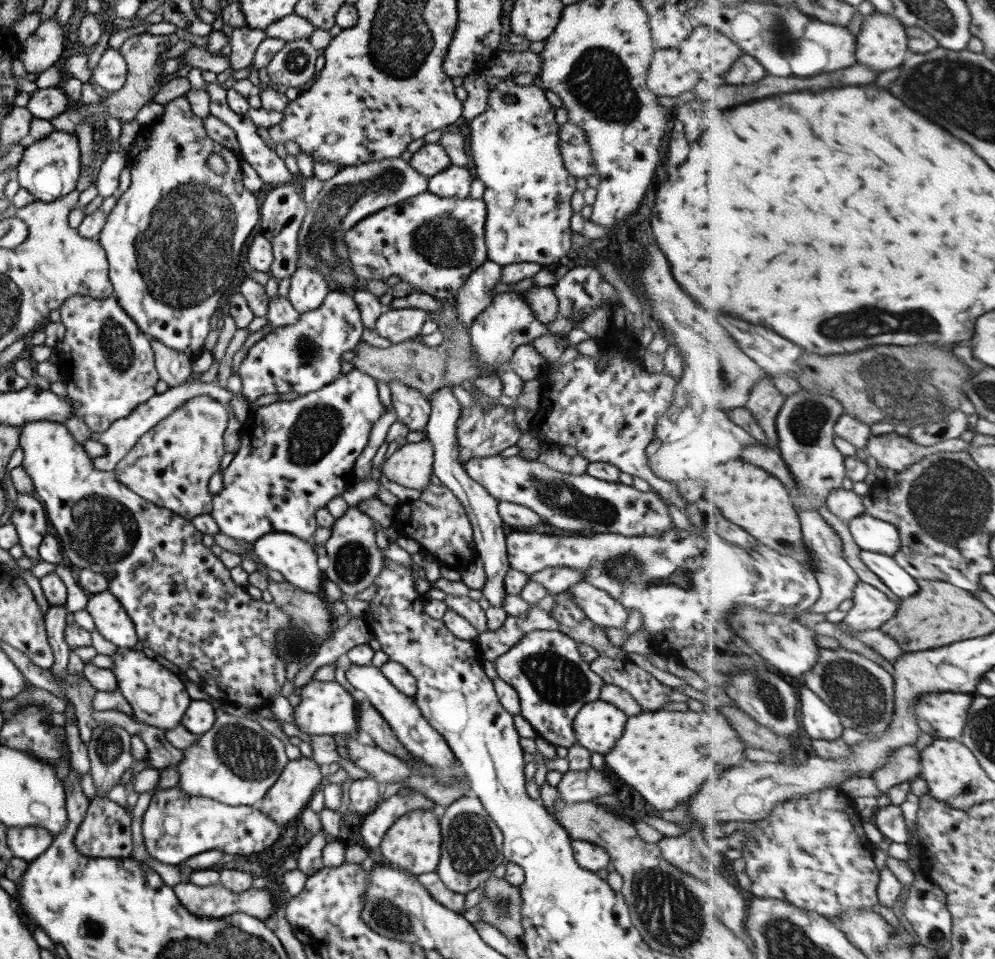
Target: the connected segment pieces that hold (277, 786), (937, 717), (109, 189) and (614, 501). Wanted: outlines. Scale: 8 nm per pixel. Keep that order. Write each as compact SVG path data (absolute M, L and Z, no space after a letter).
M300 757L298 760L288 761L277 781L255 806L275 825L283 828L287 822L298 817L308 805L312 795L322 787L324 776L324 769L311 759Z
M933 692L921 696L915 704L921 731L937 739L961 738L976 694Z
M119 150L107 154L95 169L92 184L101 198L114 195L114 192L121 188L119 174L125 166L126 158L123 156L123 150Z
M517 455L471 457L463 463L462 467L467 476L483 486L493 498L530 508L537 516L540 516L542 521L555 526L555 528L561 528L561 530L575 530L575 532L588 530L591 533L615 533L623 536L657 536L671 527L675 527L667 514L667 506L657 493L650 490L641 492L632 485L628 486L619 481L597 480L587 473L581 475L564 474L549 468L543 464L541 459L523 460Z

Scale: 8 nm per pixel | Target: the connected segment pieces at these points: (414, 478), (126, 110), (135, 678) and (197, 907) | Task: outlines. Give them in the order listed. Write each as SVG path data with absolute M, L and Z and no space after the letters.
M425 438L401 445L380 466L383 476L405 488L421 492L429 485L432 473L433 448Z
M162 33L157 36L129 36L121 43L121 46L117 50L126 62L126 78L123 86L119 90L110 92L107 96L101 98L99 103L88 103L86 105L72 103L63 113L48 121L54 129L67 132L67 134L73 134L73 136L76 136L75 126L81 124L81 122L88 122L89 124L93 122L103 123L105 116L112 116L120 124L129 122L137 114L139 108L149 103L149 100L155 96L155 92L161 88L159 78L164 75L164 62L161 62L161 54L167 52L169 48L171 48L169 38Z
M132 648L116 651L110 658L113 662L111 672L116 678L117 688L131 707L137 721L164 731L180 724L191 698L187 695L177 671L160 659L147 657Z
M186 882L178 883L172 890L177 900L195 916L221 918L238 912L263 921L273 912L271 894L264 888L233 893L219 882L203 888Z

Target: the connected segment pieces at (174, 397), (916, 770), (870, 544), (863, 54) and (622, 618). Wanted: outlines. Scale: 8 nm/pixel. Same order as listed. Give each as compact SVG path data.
M191 375L191 378L187 379L185 382L178 384L177 386L168 387L165 391L161 393L154 393L151 399L146 402L139 404L128 416L121 418L113 423L103 432L92 432L88 439L97 440L103 444L105 448L105 453L101 456L97 456L91 459L93 468L95 470L109 472L114 470L115 465L119 462L131 448L139 436L143 436L145 432L149 432L155 424L161 422L163 418L166 418L175 408L184 404L187 400L191 398L196 398L196 396L208 396L217 403L224 404L229 402L233 394L229 390L225 390L217 385L217 382L200 382L198 375Z
M907 746L896 751L889 759L886 767L875 771L871 778L882 794L889 793L895 786L912 782L917 775L921 776L922 763L920 762L921 751L917 746Z
M863 513L863 515L848 522L848 525L855 542L862 550L894 557L903 546L899 528L879 517Z
M875 11L864 18L858 36L859 64L886 72L899 68L910 53L908 27L895 16Z
M586 580L567 587L577 608L598 626L623 628L627 620L627 611L619 602L615 602L605 591L599 590Z

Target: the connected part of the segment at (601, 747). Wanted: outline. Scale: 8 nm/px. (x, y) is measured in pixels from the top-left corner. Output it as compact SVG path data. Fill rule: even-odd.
M599 698L583 704L572 724L576 744L590 753L606 755L623 734L626 720L621 709Z

